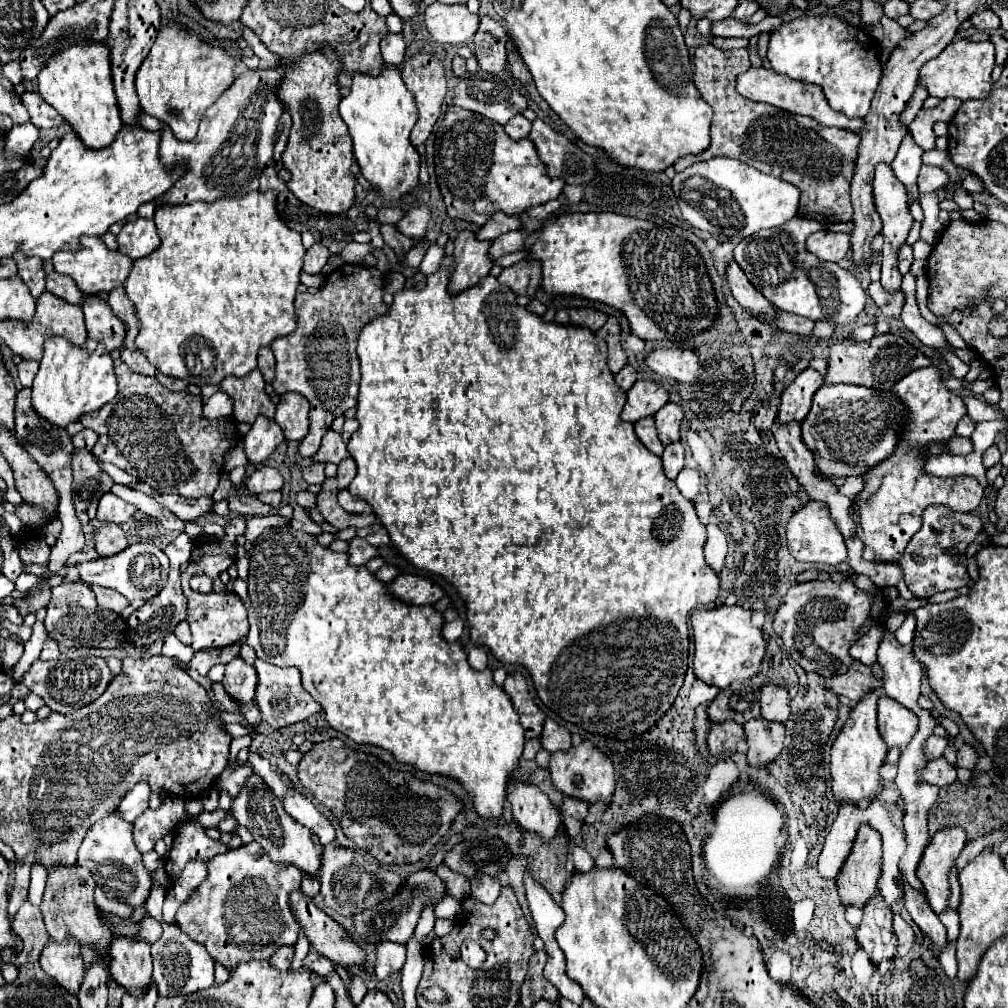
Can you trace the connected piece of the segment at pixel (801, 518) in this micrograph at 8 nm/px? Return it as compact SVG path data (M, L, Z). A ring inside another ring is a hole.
M809 501L791 515L787 523L787 547L797 561L837 565L847 559L845 537L841 537L841 531L829 513L829 505L823 505L823 501Z

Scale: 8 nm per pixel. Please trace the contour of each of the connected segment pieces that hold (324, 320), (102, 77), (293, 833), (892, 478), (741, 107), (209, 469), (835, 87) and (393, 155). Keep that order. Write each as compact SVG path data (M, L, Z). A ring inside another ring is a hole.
M345 265L341 269L343 287L335 285L333 281L335 279L321 285L321 289L313 295L297 293L297 329L289 333L289 337L277 337L277 341L273 341L271 345L271 351L277 359L275 379L271 383L275 393L281 395L287 391L297 391L311 403L311 429L299 445L301 457L315 455L321 445L321 437L331 427L331 421L337 415L343 415L349 407L357 405L357 335L369 319L387 313L387 305L383 303L383 279L379 269L365 265ZM349 267L351 273L355 273L355 287L345 283Z
M87 41L83 45L69 45L69 49L49 57L37 75L37 89L41 97L67 119L81 141L91 149L107 147L123 127L111 81L109 49L105 49L105 43L89 45Z
M253 773L245 781L245 785L241 787L239 795L233 799L233 805L229 809L219 807L213 813L203 813L203 815L193 817L193 819L197 819L205 827L217 827L217 823L221 823L227 817L233 817L237 821L237 825L247 827L251 831L253 839L269 853L271 861L275 861L275 863L293 863L303 873L313 875L313 877L317 875L323 845L319 843L317 835L313 835L301 823L293 821L293 817L289 817L289 813L285 813L283 803L277 797L273 797L273 791L265 785L265 781L261 781L261 777L257 777L257 773Z
M935 365L917 369L903 377L893 391L909 407L909 419L903 427L901 443L889 459L877 465L877 469L873 467L873 471L865 473L865 487L855 503L861 531L857 535L865 543L863 555L867 561L875 563L901 561L905 545L909 545L911 537L921 529L921 515L929 505L945 505L953 511L971 513L979 507L983 497L983 487L975 477L941 479L929 477L921 469L923 457L927 457L921 447L929 441L945 441L951 455L967 455L973 449L971 439L955 435L955 425L967 415L967 407L965 401L945 385L941 371Z
M713 43L695 49L695 87L703 101L713 107L711 145L705 153L681 157L675 161L675 171L683 171L691 163L707 161L713 157L733 157L767 175L785 179L801 191L799 217L819 221L823 225L851 221L853 205L849 199L849 185L859 153L861 137L853 131L839 127L825 127L809 117L799 117L781 111L769 103L749 101L735 89L739 73L751 67L747 49L717 49Z
M121 359L115 361L115 373L119 379L117 397L101 411L81 417L85 427L99 433L95 457L135 475L159 493L181 497L213 495L223 469L223 453L241 439L235 423L231 429L231 419L207 421L207 417L201 417L201 397L187 391L173 393L155 377L131 371Z
M837 15L797 17L791 23L781 23L781 27L769 35L767 59L777 73L791 79L817 83L829 105L847 117L867 115L883 73L877 41Z
M383 63L377 77L369 73L355 73L351 91L339 103L339 113L349 127L353 155L363 177L379 191L385 203L397 201L417 185L419 153L409 139L409 133L417 121L417 107L397 65Z

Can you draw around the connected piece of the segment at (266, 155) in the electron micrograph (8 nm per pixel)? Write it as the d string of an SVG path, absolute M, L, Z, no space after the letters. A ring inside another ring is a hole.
M247 69L245 73L241 73L233 85L207 109L207 115L201 119L199 123L199 133L193 141L177 141L177 137L173 137L173 131L157 121L155 117L149 117L147 113L141 111L141 127L149 129L149 131L161 131L161 161L171 167L175 163L189 163L189 173L179 179L173 189L169 189L165 195L159 197L161 203L193 203L193 201L209 201L213 203L219 197L241 197L249 191L259 189L259 175L261 169L265 167L265 163L271 159L273 155L273 141L275 141L275 131L277 131L277 121L283 113L283 103L277 97L277 89L279 83L283 81L283 73L281 69Z

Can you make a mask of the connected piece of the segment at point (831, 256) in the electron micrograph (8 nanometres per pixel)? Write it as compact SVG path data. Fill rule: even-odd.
M817 231L807 239L807 249L823 261L841 261L849 251L849 235L847 233L831 233Z

